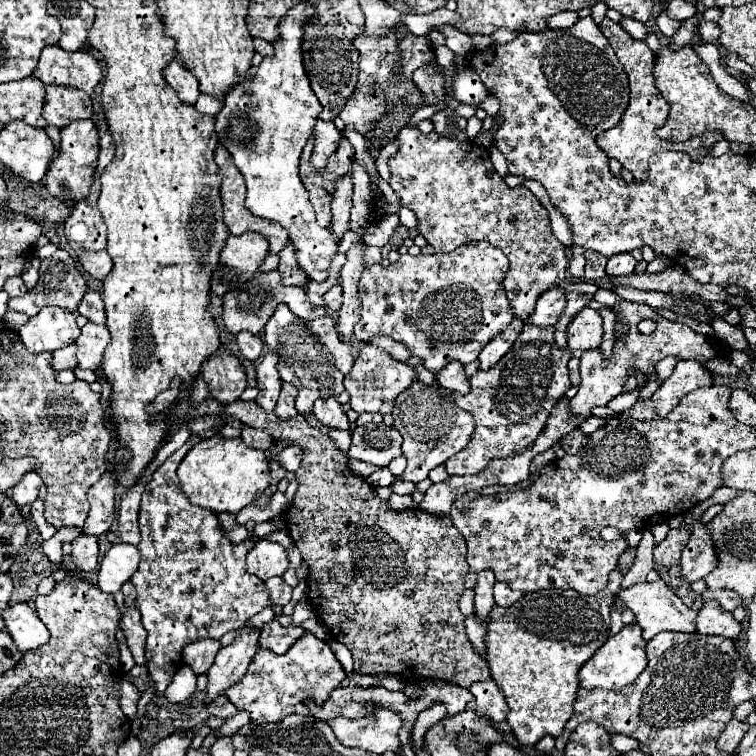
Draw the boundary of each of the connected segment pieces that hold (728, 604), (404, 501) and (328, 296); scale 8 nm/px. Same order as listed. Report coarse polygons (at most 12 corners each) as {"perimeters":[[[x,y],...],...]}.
{"perimeters":[[[707,589],[703,601],[719,601],[725,611],[733,611],[743,599],[731,589]],[[397,495],[389,497],[389,507],[403,511],[415,509],[417,503],[411,495]],[[333,285],[325,293],[325,307],[337,311],[341,307],[341,287]]]}

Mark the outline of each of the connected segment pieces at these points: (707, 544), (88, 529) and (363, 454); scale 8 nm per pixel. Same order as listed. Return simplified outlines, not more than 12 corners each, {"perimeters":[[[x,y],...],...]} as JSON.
{"perimeters":[[[695,521],[681,579],[699,581],[715,565],[707,525]],[[105,471],[87,491],[85,535],[105,535],[115,519],[115,479]],[[385,423],[355,427],[351,459],[387,467],[401,435]]]}

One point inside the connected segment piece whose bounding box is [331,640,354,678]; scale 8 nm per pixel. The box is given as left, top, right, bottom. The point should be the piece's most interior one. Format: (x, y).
(344, 656)

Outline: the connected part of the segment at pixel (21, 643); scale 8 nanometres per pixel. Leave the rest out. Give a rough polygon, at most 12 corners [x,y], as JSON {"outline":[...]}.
{"outline":[[27,603],[1,611],[19,651],[49,639],[47,627]]}

